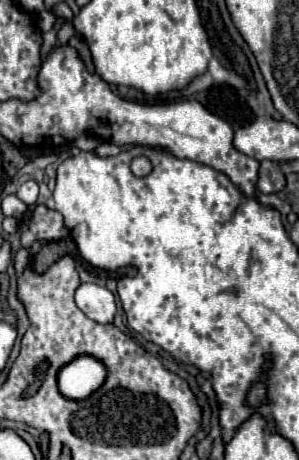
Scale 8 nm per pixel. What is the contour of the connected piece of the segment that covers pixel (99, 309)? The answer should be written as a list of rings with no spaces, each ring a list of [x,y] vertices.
[[[83,282],[75,292],[75,302],[83,310],[83,314],[89,316],[91,320],[101,324],[113,322],[117,304],[115,304],[115,296],[105,286]]]

